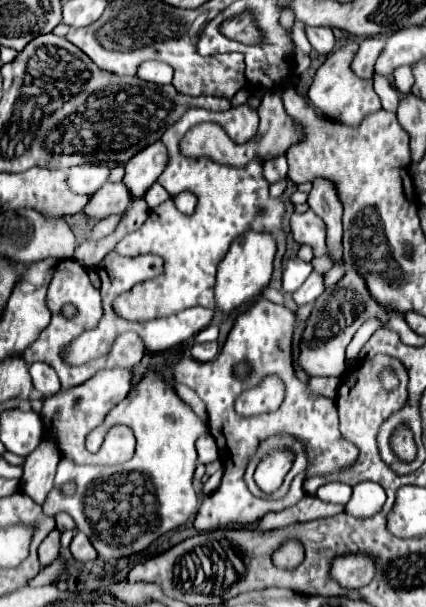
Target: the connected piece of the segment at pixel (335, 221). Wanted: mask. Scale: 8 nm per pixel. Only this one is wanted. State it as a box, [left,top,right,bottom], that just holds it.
[307,180,341,264]

